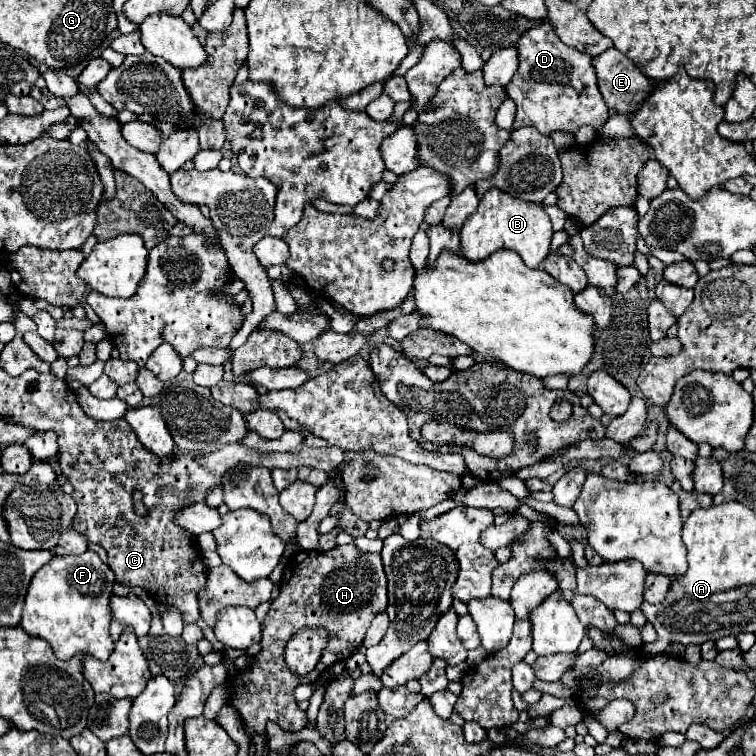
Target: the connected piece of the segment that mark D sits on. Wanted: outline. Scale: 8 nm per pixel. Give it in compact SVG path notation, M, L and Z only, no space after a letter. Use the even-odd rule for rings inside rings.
M540 23L538 27L526 31L516 47L520 67L506 85L506 93L518 109L514 129L532 125L544 135L550 135L552 131L568 131L574 135L580 125L600 129L606 123L610 115L598 91L590 55L564 45L550 23Z

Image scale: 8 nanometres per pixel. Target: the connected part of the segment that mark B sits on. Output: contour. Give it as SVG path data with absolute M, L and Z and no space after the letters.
M494 187L486 191L486 195L480 199L476 213L470 217L470 221L464 223L460 231L460 253L464 259L476 263L490 257L494 251L512 249L524 259L528 267L540 267L550 253L552 233L554 231L550 219L542 205L514 199L512 195Z

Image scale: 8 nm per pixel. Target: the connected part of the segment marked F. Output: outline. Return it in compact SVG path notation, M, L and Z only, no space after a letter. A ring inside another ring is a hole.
M94 551L82 555L64 555L46 563L32 577L20 627L34 635L46 639L58 659L70 659L78 653L92 655L100 661L106 661L114 649L110 639L110 595L114 585L112 569L100 561Z

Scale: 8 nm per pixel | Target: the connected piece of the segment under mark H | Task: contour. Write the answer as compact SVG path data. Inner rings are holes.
M350 543L334 547L330 551L300 551L292 555L292 559L284 567L280 593L272 601L264 619L262 651L256 655L250 669L238 673L228 681L230 703L246 723L248 735L264 735L268 719L278 723L286 731L302 731L308 719L306 713L298 709L294 689L304 681L316 681L322 671L336 661L348 659L362 645L372 619L386 609L386 603L386 575L380 553L366 555L360 553L354 543ZM308 625L326 627L332 633L332 639L316 669L306 677L298 677L286 667L282 653L292 633L296 633L298 629L306 629Z

